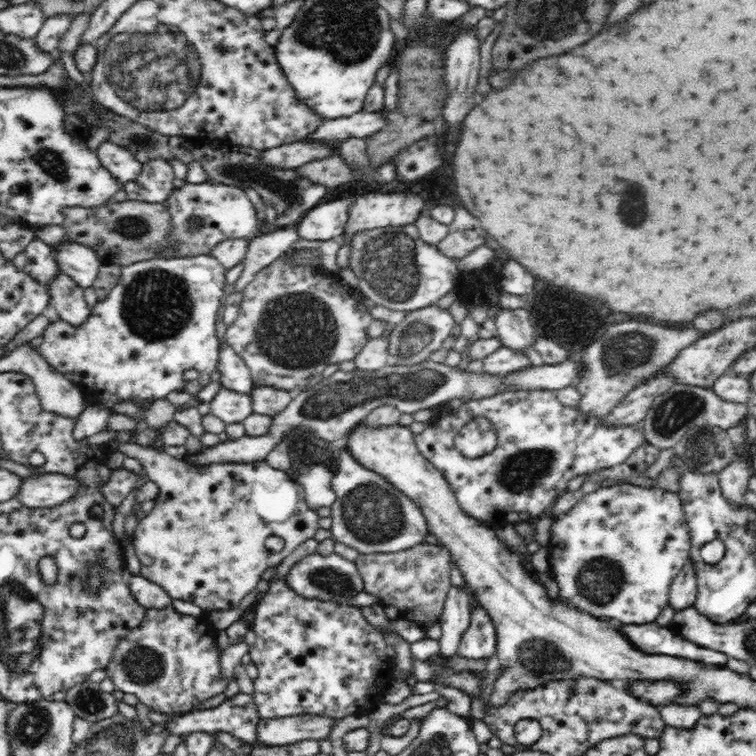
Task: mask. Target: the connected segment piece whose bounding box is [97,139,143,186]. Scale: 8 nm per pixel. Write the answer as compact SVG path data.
M106 139L97 150L101 166L108 169L112 173L112 177L118 179L120 185L123 186L125 182L136 180L140 174L143 164L124 146L119 146Z

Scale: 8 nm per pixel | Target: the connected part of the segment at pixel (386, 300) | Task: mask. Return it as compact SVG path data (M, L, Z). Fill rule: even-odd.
M415 223L406 224L401 227L384 227L374 230L366 230L356 234L352 238L350 247L346 250L350 256L349 268L358 276L359 290L372 303L390 310L408 312L418 310L420 307L438 302L443 296L452 290L453 285L459 277L460 270L450 257L444 255L436 244L428 243L420 239Z

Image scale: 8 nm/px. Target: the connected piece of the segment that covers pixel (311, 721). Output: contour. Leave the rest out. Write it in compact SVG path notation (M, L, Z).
M301 714L285 717L259 719L255 738L262 745L280 746L302 739L329 738L336 718L322 715Z

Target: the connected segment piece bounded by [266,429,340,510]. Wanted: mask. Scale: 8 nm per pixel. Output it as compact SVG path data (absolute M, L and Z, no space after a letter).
M296 429L269 452L266 460L276 469L286 471L292 480L300 483L308 495L308 507L317 510L321 507L331 507L335 502L336 494L332 488L331 480L336 476L339 456L340 447L337 443L323 441L312 431Z

